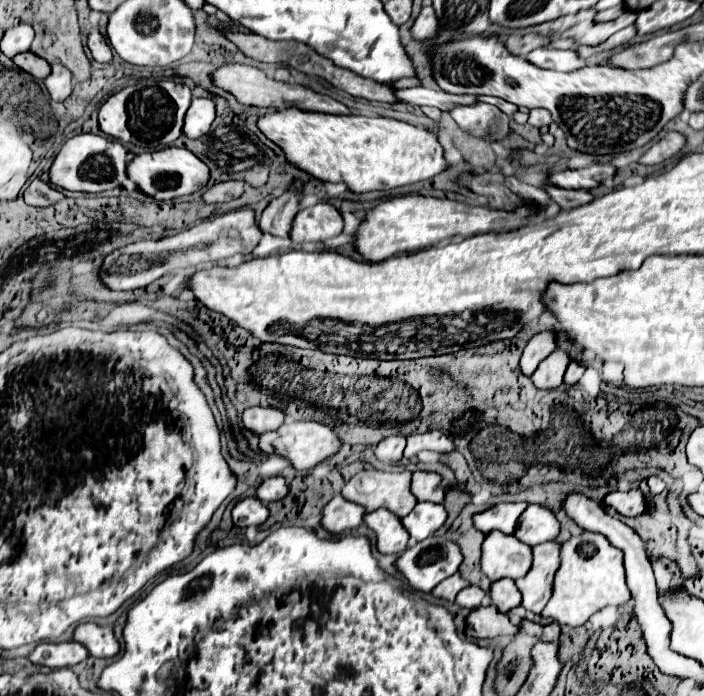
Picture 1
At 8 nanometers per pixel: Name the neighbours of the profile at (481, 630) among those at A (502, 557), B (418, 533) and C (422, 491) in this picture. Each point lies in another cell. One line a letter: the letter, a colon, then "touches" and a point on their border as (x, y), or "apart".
A: apart
B: apart
C: apart

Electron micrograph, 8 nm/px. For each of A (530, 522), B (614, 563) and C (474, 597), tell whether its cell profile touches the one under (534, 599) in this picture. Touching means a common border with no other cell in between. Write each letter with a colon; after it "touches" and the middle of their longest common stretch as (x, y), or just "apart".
A: touches (543, 542)
B: touches (553, 580)
C: apart

